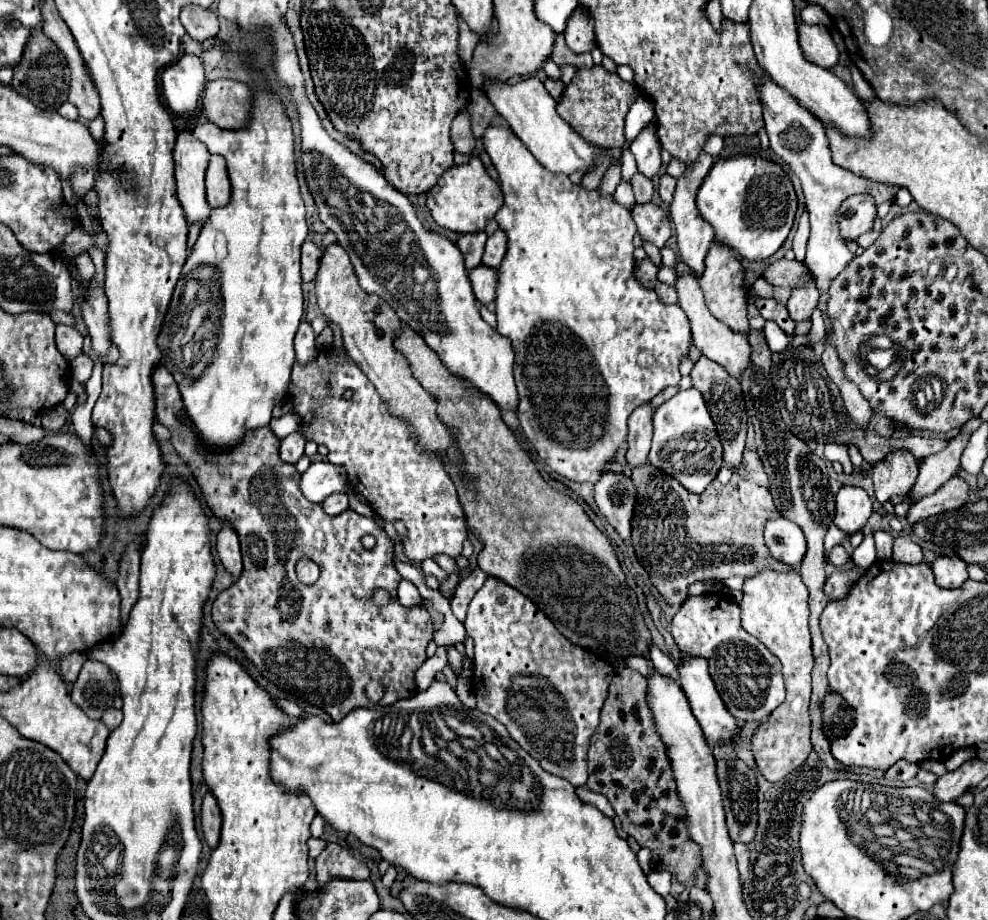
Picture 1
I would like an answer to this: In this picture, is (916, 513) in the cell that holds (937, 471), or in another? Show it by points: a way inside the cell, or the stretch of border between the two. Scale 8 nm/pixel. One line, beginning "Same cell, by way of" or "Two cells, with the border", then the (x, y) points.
Two cells, with the border (914, 501), (932, 495), (946, 481), (957, 475)

